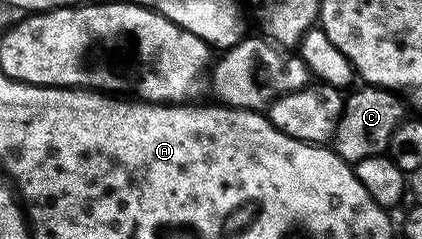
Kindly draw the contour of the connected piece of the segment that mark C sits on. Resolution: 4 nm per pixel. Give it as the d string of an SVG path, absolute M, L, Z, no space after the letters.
M367 83L359 87L361 89L353 88L344 97L344 110L330 142L330 148L349 163L387 154L390 135L394 135L394 127L398 127L398 123L406 117L405 102L393 90L381 89L379 85Z

